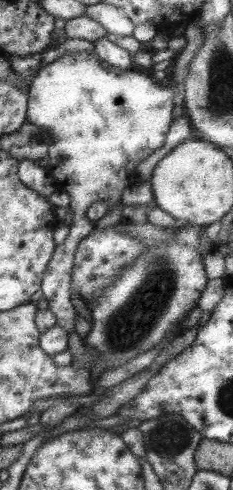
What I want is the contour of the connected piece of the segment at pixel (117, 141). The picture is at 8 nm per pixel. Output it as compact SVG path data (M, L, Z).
M189 23L185 27L182 37L186 44L175 57L174 65L167 70L167 78L171 78L174 82L169 85L169 89L157 87L149 77L144 74L125 69L124 73L111 73L101 67L101 59L97 57L95 52L81 53L63 53L61 57L57 57L55 61L43 66L41 70L35 73L31 83L28 84L27 93L27 117L31 125L37 125L41 129L45 129L51 135L51 144L49 144L48 156L51 159L52 170L49 172L54 180L59 182L56 190L65 191L69 196L69 205L71 208L72 222L69 226L69 233L65 236L65 240L60 245L56 245L56 250L49 259L47 269L44 271L43 282L40 284L40 292L42 298L48 303L48 310L55 316L55 326L59 326L70 333L75 331L74 317L77 316L71 302L69 302L69 285L71 285L71 267L73 267L74 250L81 239L85 239L85 235L93 228L86 217L86 210L89 206L97 201L105 201L108 210L119 203L121 192L125 187L139 183L138 176L135 171L135 165L139 161L143 161L149 153L153 153L155 149L159 149L165 141L167 135L167 125L171 123L173 116L173 107L171 107L171 99L175 99L177 91L185 89L183 78L187 74L187 64L193 58L199 45L202 43L202 28L200 23L194 25Z

